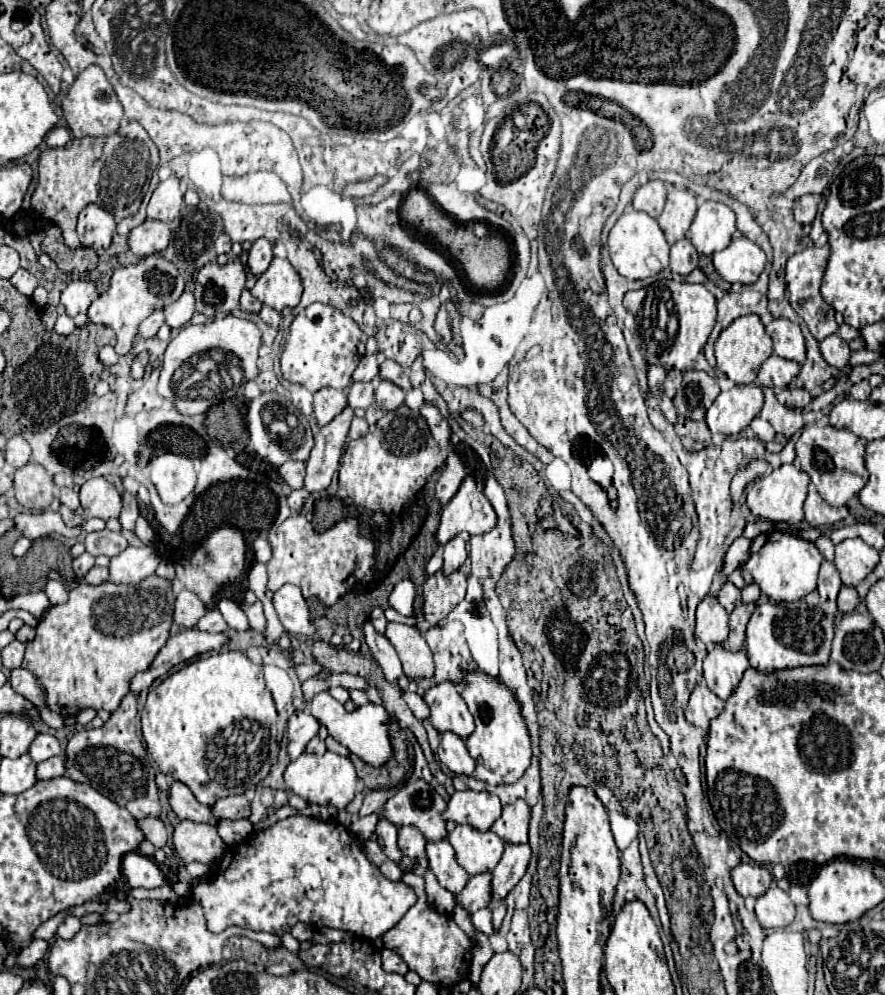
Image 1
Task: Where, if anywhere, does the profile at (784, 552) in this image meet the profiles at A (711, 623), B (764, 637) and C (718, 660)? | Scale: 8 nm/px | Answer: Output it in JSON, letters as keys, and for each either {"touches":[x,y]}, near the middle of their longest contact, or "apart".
{"A":"apart","B":{"touches":[784,601]},"C":"apart"}

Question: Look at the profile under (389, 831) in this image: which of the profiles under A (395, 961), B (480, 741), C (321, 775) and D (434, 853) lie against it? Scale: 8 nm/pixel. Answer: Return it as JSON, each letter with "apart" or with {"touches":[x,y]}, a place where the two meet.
{"A":"apart","B":"apart","C":"apart","D":"apart"}

